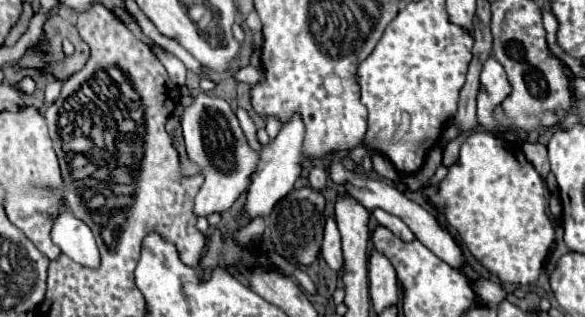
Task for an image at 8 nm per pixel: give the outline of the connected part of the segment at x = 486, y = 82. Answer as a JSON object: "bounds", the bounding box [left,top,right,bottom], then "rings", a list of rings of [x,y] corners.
{"bounds":[477,55,509,134],"rings":[[[489,55],[481,71],[481,91],[477,97],[477,119],[481,127],[499,134],[497,123],[491,116],[491,109],[499,105],[507,95],[509,81],[505,77],[505,69],[501,69],[501,63],[493,55]]]}

